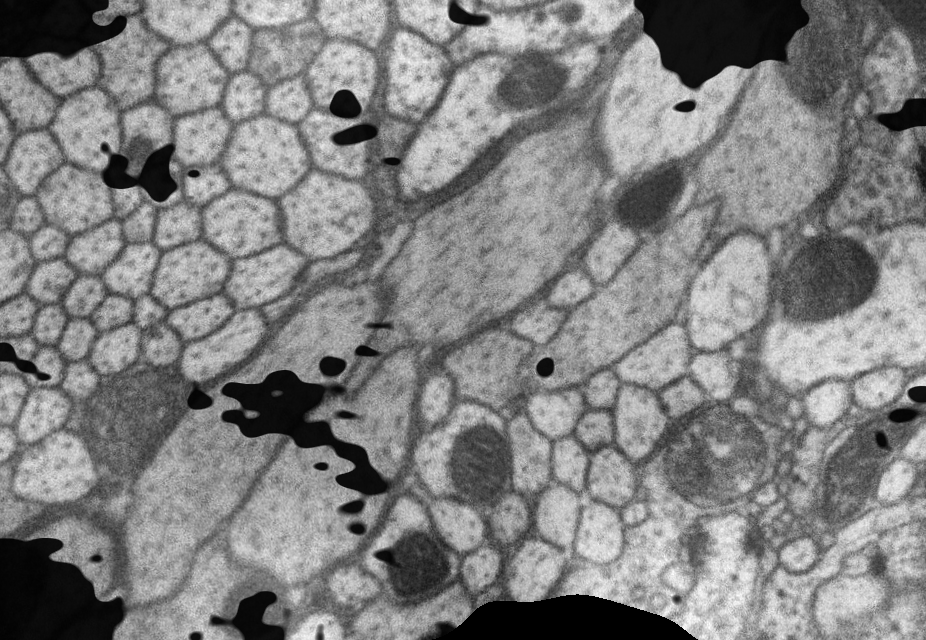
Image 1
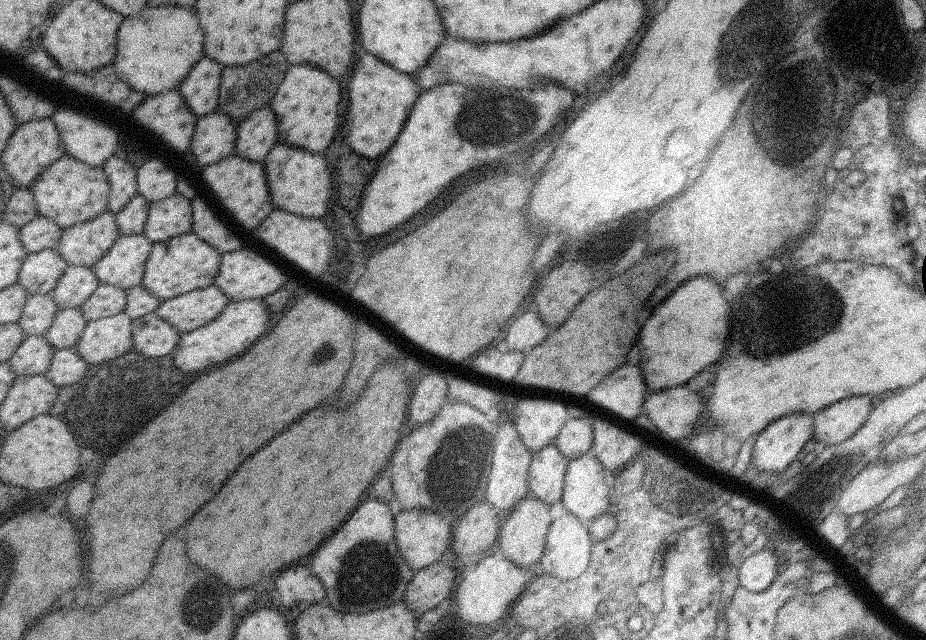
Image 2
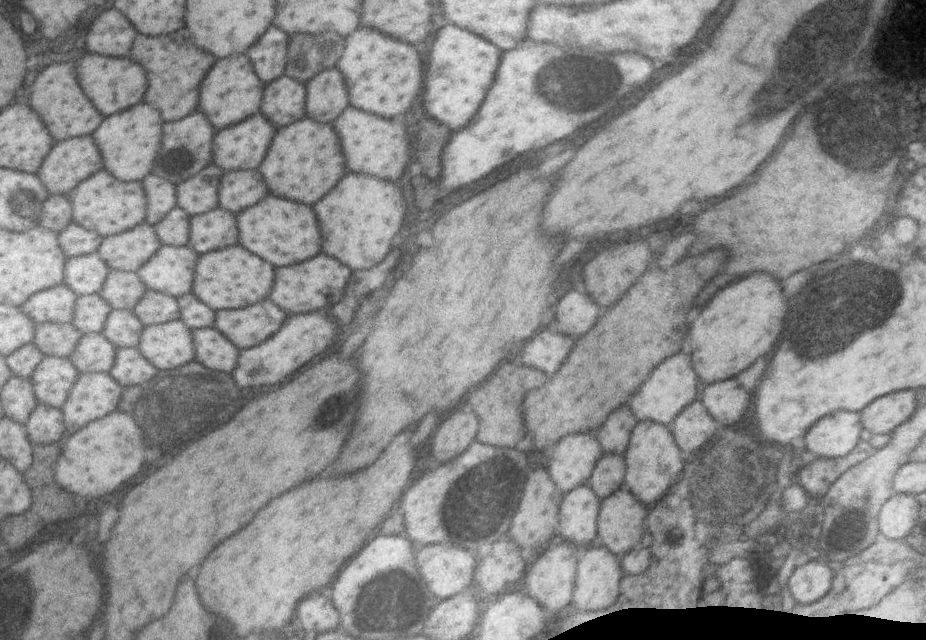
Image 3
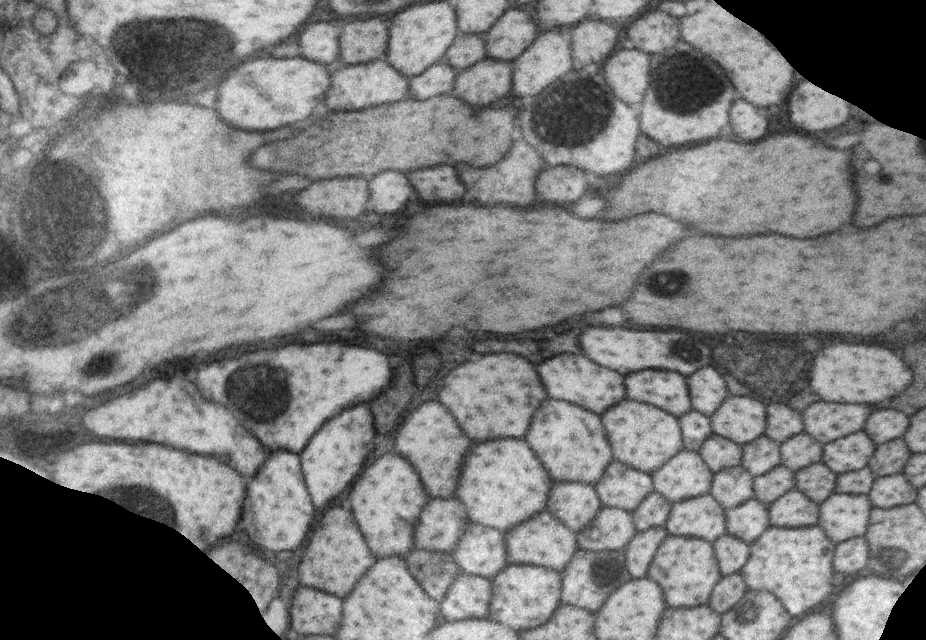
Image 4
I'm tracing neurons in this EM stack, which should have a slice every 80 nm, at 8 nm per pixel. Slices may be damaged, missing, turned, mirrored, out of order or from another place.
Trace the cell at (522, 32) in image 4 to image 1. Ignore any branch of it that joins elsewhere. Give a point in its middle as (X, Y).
(570, 461)

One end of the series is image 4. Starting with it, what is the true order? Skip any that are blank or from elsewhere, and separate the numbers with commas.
4, 3, 2, 1

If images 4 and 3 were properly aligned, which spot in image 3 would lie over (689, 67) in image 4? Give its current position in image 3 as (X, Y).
(393, 622)

